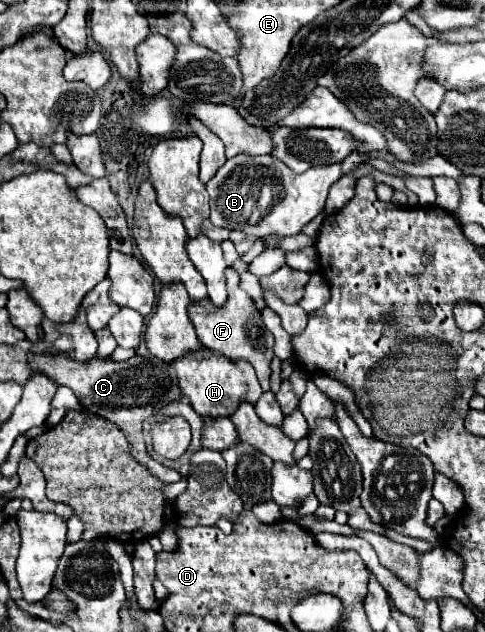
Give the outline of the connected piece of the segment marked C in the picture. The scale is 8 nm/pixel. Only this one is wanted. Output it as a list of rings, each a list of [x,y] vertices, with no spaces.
[[[31,354],[29,364],[33,366],[33,370],[43,374],[53,374],[55,382],[69,386],[83,404],[83,408],[89,408],[91,412],[101,414],[103,418],[115,422],[129,438],[137,462],[153,470],[155,476],[159,476],[167,484],[181,480],[179,472],[155,462],[147,454],[143,442],[143,422],[155,418],[161,406],[175,400],[183,400],[183,394],[177,386],[177,372],[173,370],[171,364],[165,364],[153,356],[133,356],[131,360],[125,362],[113,362],[101,358],[91,358],[89,362],[77,362],[69,358],[69,354]]]

